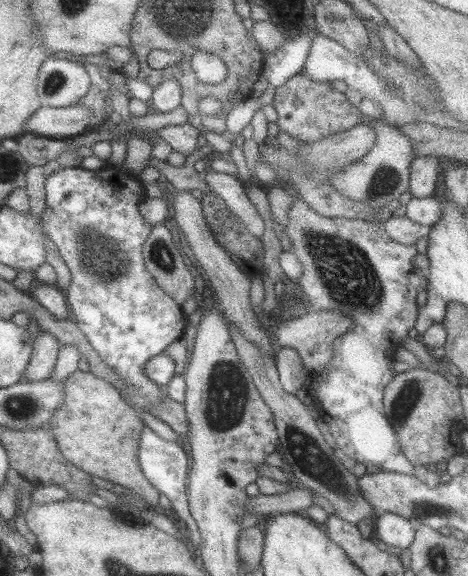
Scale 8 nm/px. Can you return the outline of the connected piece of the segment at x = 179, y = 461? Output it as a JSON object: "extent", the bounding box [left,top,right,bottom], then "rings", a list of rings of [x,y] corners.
{"extent":[139,426,201,546],"rings":[[[144,426],[142,429],[142,437],[140,437],[139,444],[139,461],[140,468],[144,476],[151,482],[163,499],[168,499],[173,509],[179,515],[181,524],[186,524],[188,527],[188,534],[185,538],[189,541],[191,546],[200,546],[201,536],[199,528],[191,515],[188,504],[188,473],[191,465],[190,456],[183,442],[172,442],[160,438],[150,428]]]}

